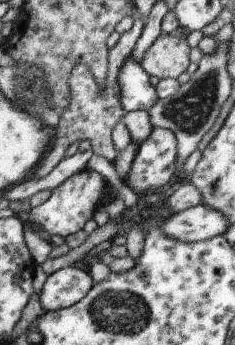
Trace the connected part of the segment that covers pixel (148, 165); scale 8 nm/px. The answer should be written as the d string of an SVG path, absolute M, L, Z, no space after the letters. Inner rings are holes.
M153 128L135 151L125 185L138 195L156 192L174 175L177 169L176 155L174 133L165 128Z

